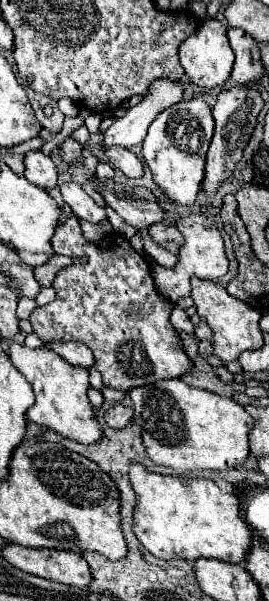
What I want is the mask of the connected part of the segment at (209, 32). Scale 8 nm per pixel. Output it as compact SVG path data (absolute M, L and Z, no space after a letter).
M217 19L201 21L201 25L197 25L193 35L189 35L185 39L185 43L181 43L179 61L181 61L183 69L185 69L185 75L195 85L199 85L203 89L223 87L227 77L229 77L229 73L231 73L231 65L233 65L233 51L229 47L229 41L227 41L227 35L225 35L225 27Z

